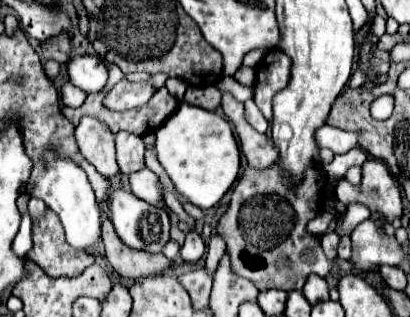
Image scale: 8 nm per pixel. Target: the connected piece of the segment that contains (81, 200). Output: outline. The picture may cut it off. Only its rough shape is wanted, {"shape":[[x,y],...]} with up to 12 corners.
{"shape":[[49,150],[27,192],[59,216],[75,250],[101,238],[87,174]]}

